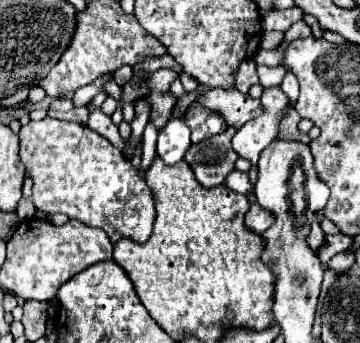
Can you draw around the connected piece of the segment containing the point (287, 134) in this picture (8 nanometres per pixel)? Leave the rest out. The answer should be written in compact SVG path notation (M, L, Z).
M291 105L291 113L281 121L277 139L283 139L283 141L297 140L304 144L309 144L312 139L307 134L303 134L297 129L297 123L299 123L299 121L301 121L301 117L299 117L296 109L293 109L293 105Z

